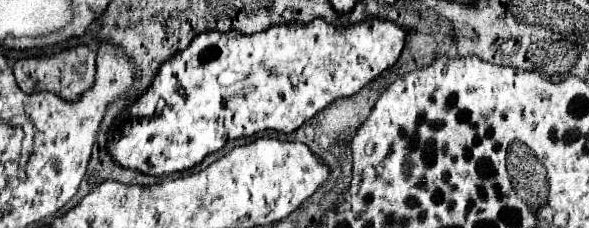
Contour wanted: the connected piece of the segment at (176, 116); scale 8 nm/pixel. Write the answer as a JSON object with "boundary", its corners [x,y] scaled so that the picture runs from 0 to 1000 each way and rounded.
{"boundary":[[[537,79],[523,105],[465,105],[428,158],[404,132],[346,132],[319,193],[319,211],[275,272],[255,386],[228,456],[211,474],[204,605],[183,623],[180,658],[207,737],[255,772],[278,772],[340,719],[353,675],[370,667],[387,614],[431,596],[448,570],[499,579],[567,439],[604,412],[642,325],[666,298],[686,211],[693,140],[693,114],[642,79],[598,114],[567,114],[550,79]]]}

